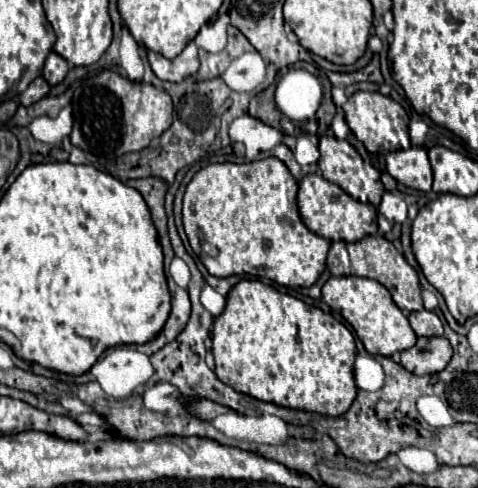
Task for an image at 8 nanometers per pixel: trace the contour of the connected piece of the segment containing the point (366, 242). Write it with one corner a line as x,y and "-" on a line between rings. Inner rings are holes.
366,236
360,242
345,243
332,242
332,248
328,251
328,270
332,276
353,275
364,278
372,278
376,282
380,282
382,286
388,288
388,292
392,294
394,304
402,310
402,312
414,312
414,310
422,310
422,298
420,298
420,284
418,284
418,274
416,270
404,260
404,256
382,236

